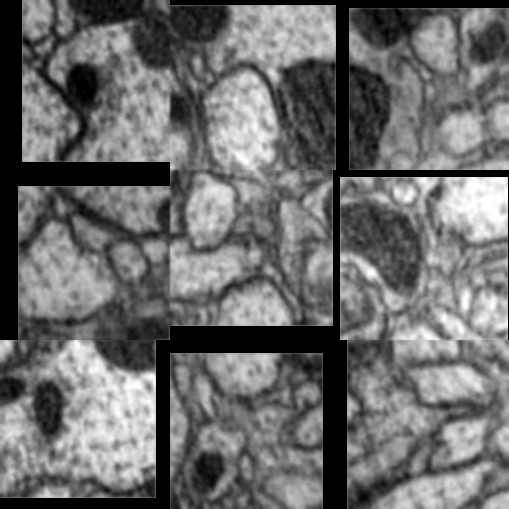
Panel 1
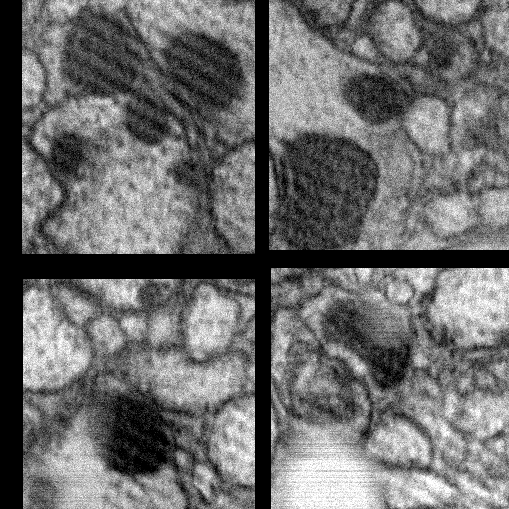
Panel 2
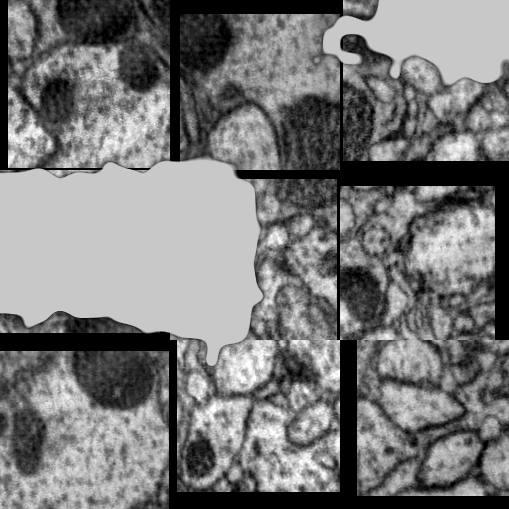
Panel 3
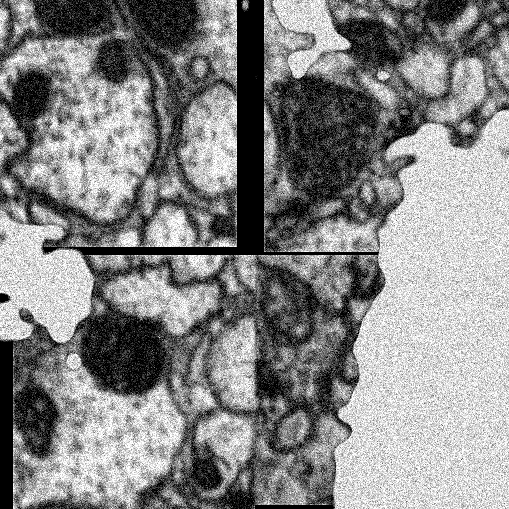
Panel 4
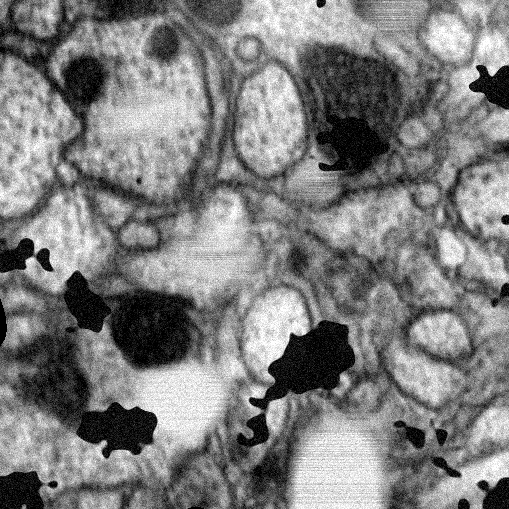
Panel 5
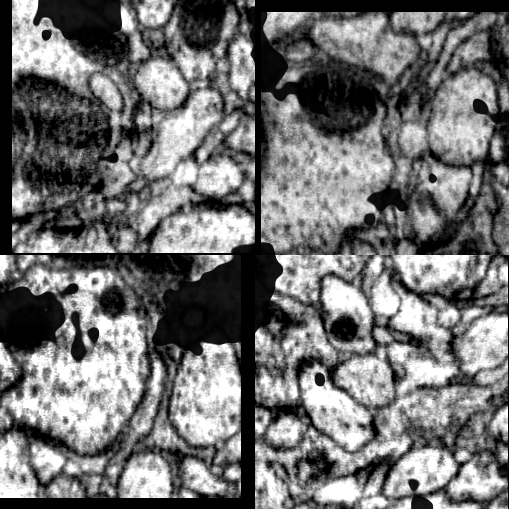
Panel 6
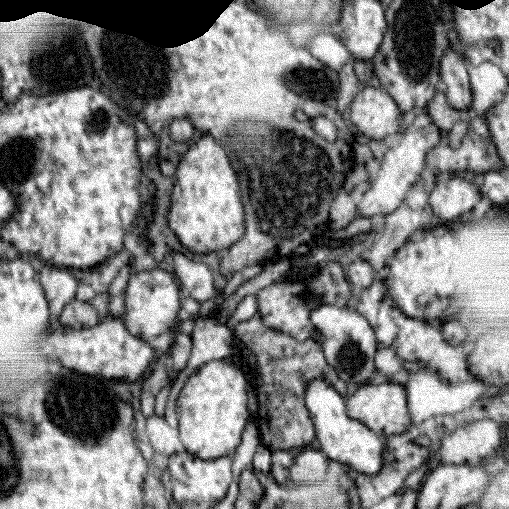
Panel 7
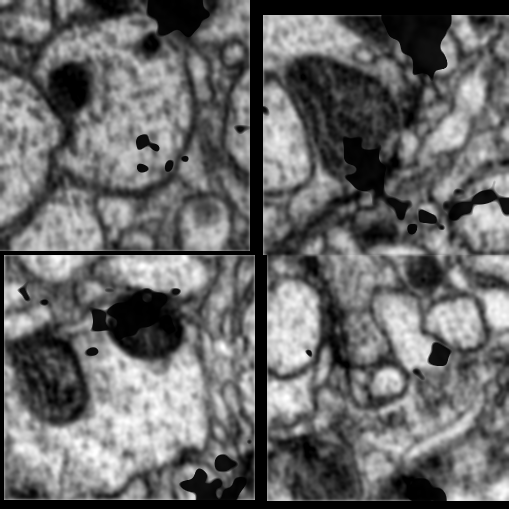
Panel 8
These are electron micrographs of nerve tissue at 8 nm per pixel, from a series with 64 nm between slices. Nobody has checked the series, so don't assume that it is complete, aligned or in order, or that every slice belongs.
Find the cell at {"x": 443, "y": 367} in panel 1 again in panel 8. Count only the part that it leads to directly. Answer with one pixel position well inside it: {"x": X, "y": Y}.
{"x": 398, "y": 313}

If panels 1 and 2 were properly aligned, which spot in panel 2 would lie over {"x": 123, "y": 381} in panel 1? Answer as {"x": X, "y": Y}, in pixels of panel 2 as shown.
{"x": 120, "y": 484}

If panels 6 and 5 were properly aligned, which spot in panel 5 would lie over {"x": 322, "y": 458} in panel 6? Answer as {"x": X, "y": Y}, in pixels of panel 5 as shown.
{"x": 408, "y": 415}

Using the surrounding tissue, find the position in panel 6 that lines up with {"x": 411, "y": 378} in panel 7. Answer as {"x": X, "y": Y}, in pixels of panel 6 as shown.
{"x": 402, "y": 351}

